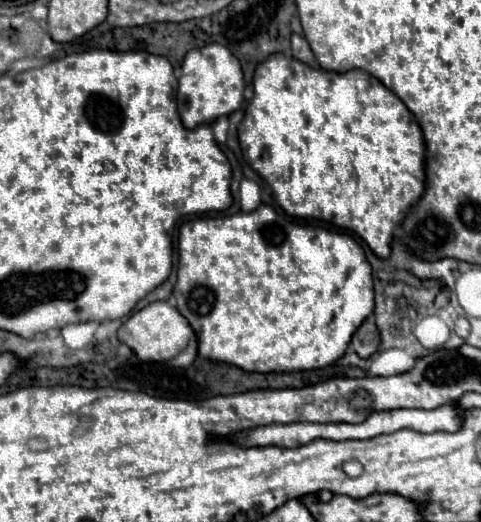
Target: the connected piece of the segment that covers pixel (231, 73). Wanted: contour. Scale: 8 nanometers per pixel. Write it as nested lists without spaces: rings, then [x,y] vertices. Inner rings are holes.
[[[209,43],[199,49],[191,49],[185,55],[185,67],[181,65],[183,75],[179,79],[179,89],[177,89],[177,105],[179,105],[179,115],[183,119],[183,125],[187,129],[193,129],[197,125],[211,125],[217,117],[229,115],[237,111],[243,103],[243,73],[237,57],[219,43]]]

